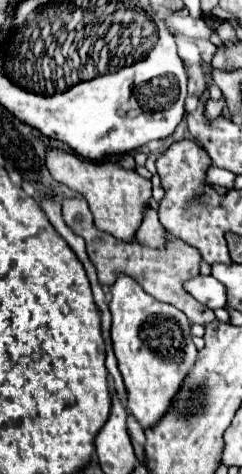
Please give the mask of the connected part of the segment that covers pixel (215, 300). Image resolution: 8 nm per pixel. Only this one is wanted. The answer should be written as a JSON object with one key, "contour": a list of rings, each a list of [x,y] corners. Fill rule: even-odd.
{"contour":[[[198,275],[196,279],[190,279],[186,283],[186,289],[206,307],[210,309],[220,309],[220,307],[226,307],[226,289],[224,285],[214,279],[212,275],[210,277],[204,277],[204,275]]]}

